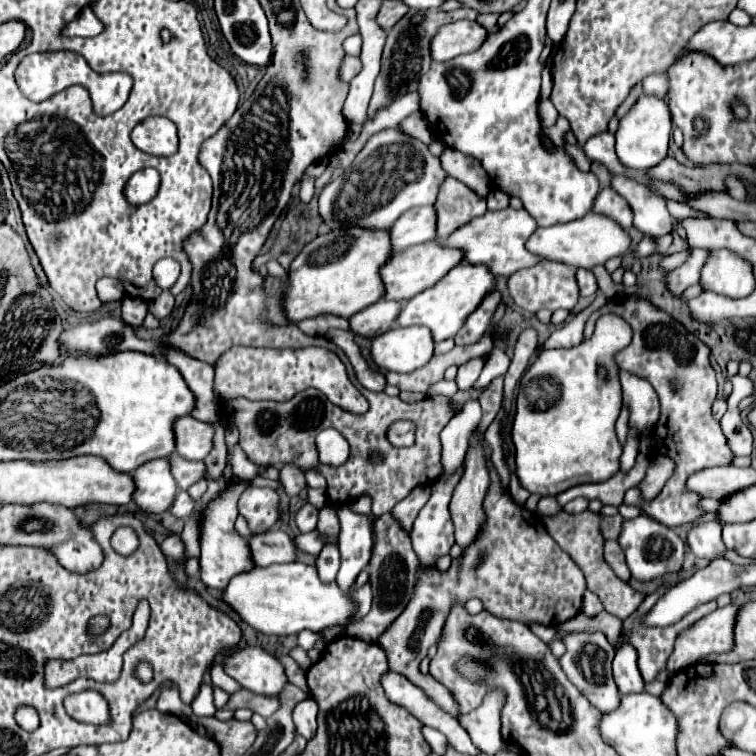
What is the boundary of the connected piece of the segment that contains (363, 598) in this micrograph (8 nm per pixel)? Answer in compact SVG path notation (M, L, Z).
M365 584L363 588L355 588L353 594L355 594L355 602L359 602L359 614L355 614L355 622L357 622L357 620L361 620L361 618L369 612L369 608L371 608L371 586Z

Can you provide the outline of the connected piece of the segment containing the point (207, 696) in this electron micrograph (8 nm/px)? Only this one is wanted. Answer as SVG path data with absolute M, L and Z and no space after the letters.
M203 684L195 700L191 702L191 710L195 716L213 716L215 706L213 706L213 688L209 684Z

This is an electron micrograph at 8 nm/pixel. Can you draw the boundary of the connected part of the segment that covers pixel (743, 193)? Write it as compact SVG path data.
M727 178L727 192L737 198L737 200L747 200L749 198L749 192L745 190L745 186L737 180L737 178Z

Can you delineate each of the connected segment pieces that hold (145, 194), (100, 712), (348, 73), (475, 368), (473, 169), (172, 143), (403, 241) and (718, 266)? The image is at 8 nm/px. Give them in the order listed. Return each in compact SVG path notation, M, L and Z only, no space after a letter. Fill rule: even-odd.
M146 168L135 172L127 182L125 196L131 204L147 204L159 190L159 172L155 168Z
M87 690L71 694L64 700L64 707L71 718L83 724L103 726L109 724L109 704L98 692Z
M353 56L343 58L343 66L339 66L339 80L351 82L361 72L361 60Z
M473 358L473 360L469 360L467 364L459 366L459 372L457 372L457 378L455 378L457 388L459 388L459 390L469 390L469 388L475 384L475 380L479 378L483 364L485 364L483 358Z
M447 148L441 154L441 164L449 176L467 184L475 194L479 194L483 198L489 194L489 176L483 170L483 166L479 164L479 160L467 156L459 150Z
M147 118L141 124L135 126L131 132L131 140L137 148L141 148L147 154L157 156L171 156L177 152L177 126L167 118Z
M421 206L401 214L399 220L389 228L391 250L399 252L413 244L431 242L435 238L435 208Z
M729 250L711 252L711 258L701 272L701 282L705 290L713 290L729 298L743 298L755 288L751 264Z

